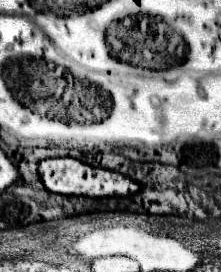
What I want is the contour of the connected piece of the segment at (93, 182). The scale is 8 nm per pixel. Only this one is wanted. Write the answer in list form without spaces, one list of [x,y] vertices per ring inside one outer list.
[[[46,158],[38,166],[38,174],[46,186],[46,190],[56,192],[56,194],[66,194],[66,196],[90,196],[90,198],[104,198],[104,196],[130,196],[142,190],[138,182],[132,178],[118,174],[114,170],[104,170],[104,168],[94,168],[88,166],[80,160],[74,158]]]

